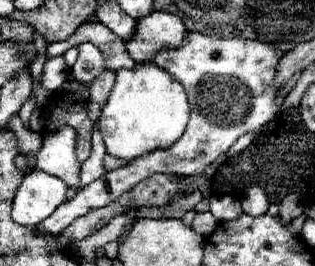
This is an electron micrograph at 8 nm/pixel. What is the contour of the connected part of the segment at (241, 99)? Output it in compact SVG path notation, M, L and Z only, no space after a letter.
M200 32L186 34L184 44L180 48L158 52L158 56L154 58L154 64L158 64L162 70L166 70L170 76L174 76L186 88L188 102L190 102L190 108L192 108L190 122L188 122L182 138L176 144L172 144L172 148L168 148L168 152L152 152L152 156L146 156L146 160L134 160L132 164L110 170L104 176L100 176L98 180L94 180L92 184L80 188L72 200L66 200L64 204L60 204L52 212L52 216L48 216L48 220L44 220L44 224L38 224L38 230L50 232L50 234L60 234L78 216L84 216L92 208L100 208L100 206L110 204L122 192L134 188L140 180L146 180L152 174L172 172L172 174L178 174L178 176L192 176L192 174L202 172L220 154L224 154L242 134L258 130L260 126L270 122L280 112L280 104L276 102L276 94L278 94L280 88L274 86L274 72L276 72L276 64L280 60L280 56L282 56L280 50L276 50L274 46L268 46L264 42L258 42L258 40L246 40L246 38L238 38L238 36L236 38L210 38L210 36L204 36Z

